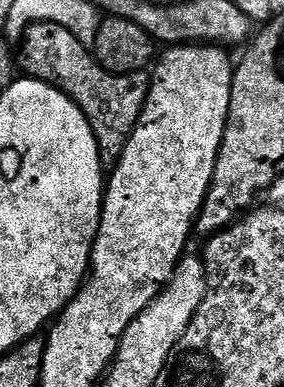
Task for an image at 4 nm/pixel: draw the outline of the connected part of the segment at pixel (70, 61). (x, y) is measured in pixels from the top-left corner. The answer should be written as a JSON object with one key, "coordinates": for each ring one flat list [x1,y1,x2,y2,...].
{"coordinates":[[38,22,29,27,23,33,22,46,23,51,17,54,22,73,28,78,36,78,38,82,56,86,62,94,72,98,93,128,100,158,107,164,118,162,143,111,151,87,151,74,110,74,99,66,92,51,83,46,73,32,48,22]]}

